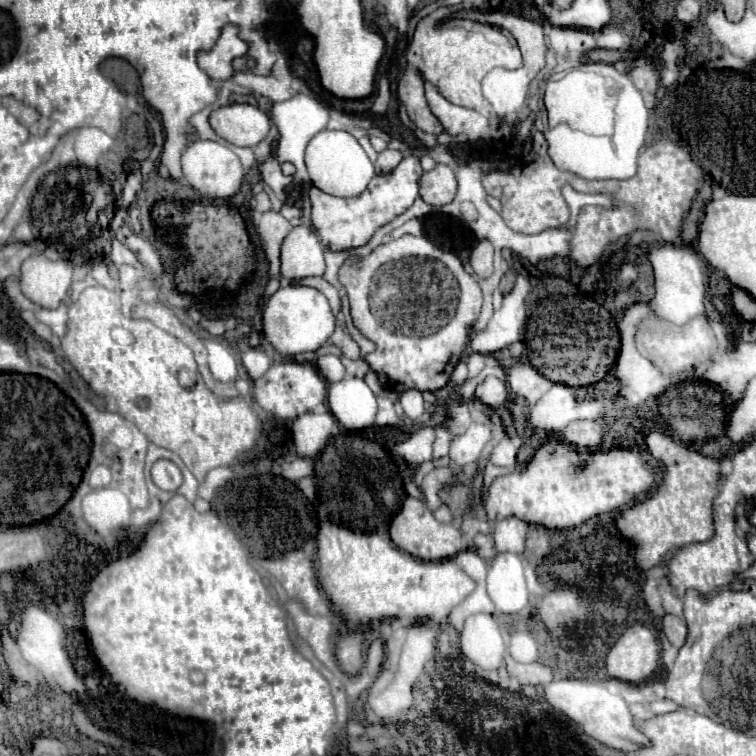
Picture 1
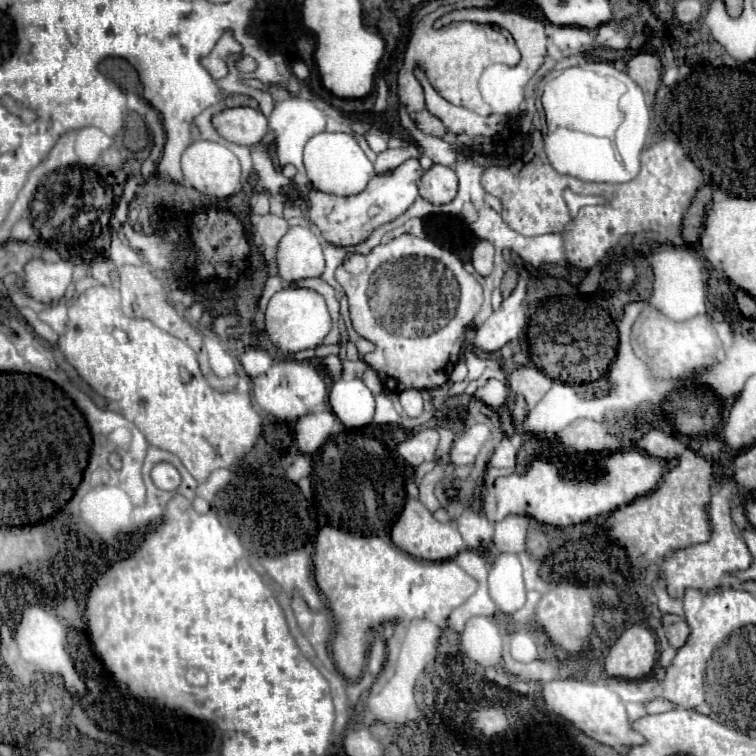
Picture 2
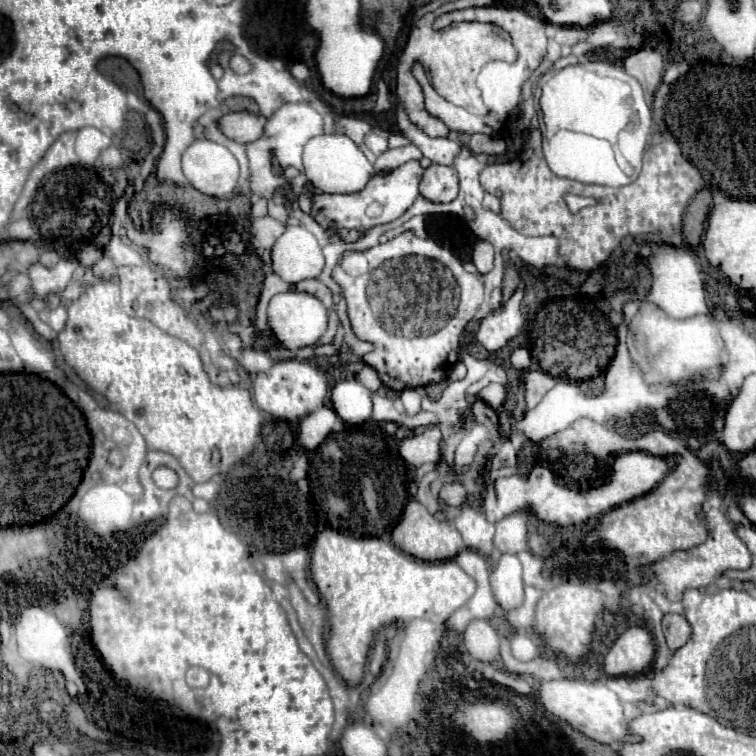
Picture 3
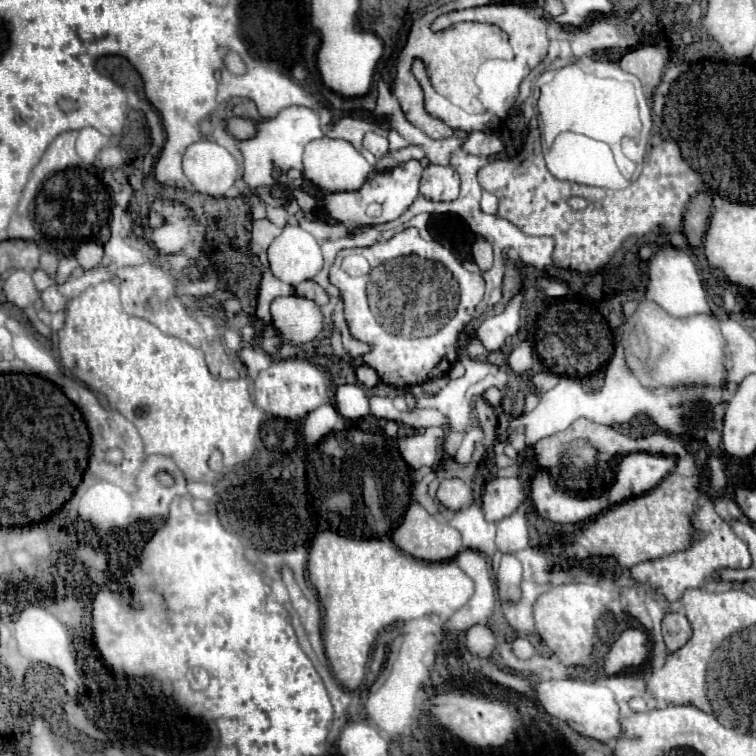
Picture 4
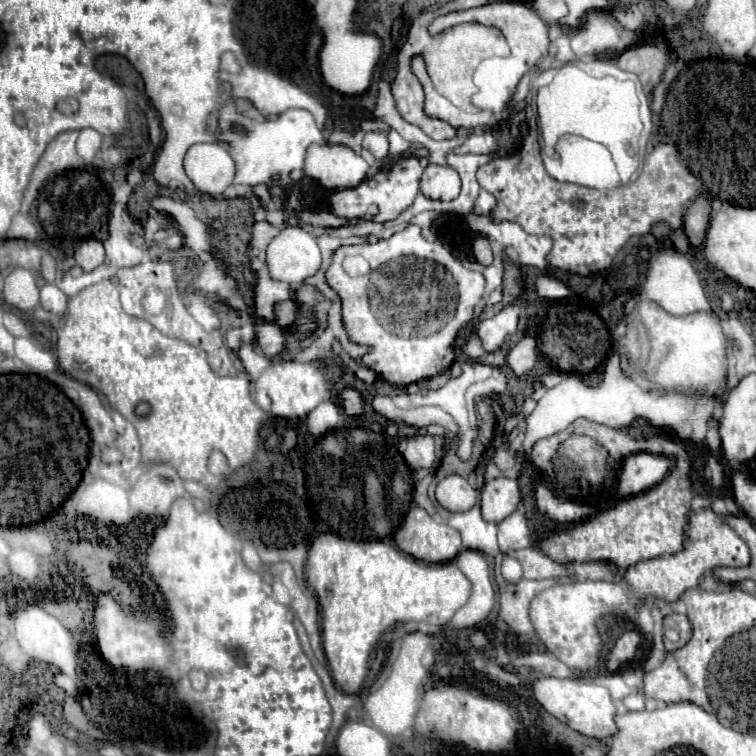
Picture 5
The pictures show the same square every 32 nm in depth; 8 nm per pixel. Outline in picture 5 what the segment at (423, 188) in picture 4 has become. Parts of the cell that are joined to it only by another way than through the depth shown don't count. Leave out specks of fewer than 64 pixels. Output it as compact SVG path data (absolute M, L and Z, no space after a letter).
M428 164L420 178L420 192L430 200L454 200L460 194L460 176L450 166Z

